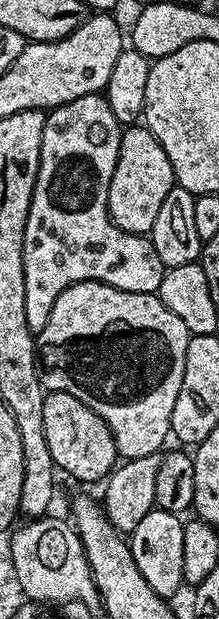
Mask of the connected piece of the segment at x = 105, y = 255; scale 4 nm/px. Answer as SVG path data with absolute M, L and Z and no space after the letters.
M104 94L74 98L51 109L44 117L40 165L24 227L26 322L34 334L46 327L58 294L72 284L97 280L127 292L156 294L160 291L166 269L151 239L114 226L108 213L110 178L114 178L114 166L118 162L121 131L122 125L114 118L114 110L110 110L108 97Z

